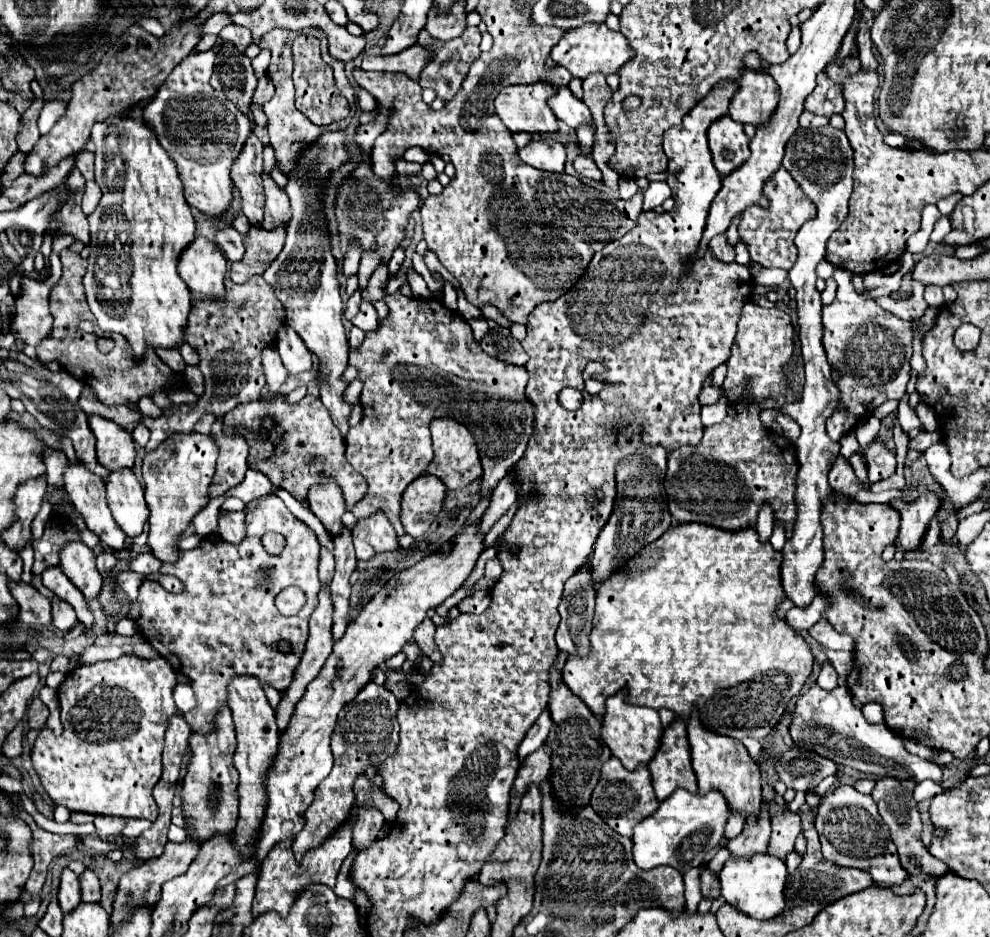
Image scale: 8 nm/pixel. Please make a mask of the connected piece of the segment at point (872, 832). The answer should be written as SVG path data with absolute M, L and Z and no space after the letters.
M838 785L832 793L822 797L814 827L820 835L824 859L840 867L856 867L868 871L872 879L884 887L900 885L908 879L908 873L900 867L890 831L882 823L872 795L862 795L852 785Z

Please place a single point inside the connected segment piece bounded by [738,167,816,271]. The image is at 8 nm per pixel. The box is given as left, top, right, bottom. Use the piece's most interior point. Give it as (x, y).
(769, 232)

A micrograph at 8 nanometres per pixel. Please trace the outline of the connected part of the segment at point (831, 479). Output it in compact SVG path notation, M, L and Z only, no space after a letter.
M838 457L828 473L828 482L834 491L840 491L848 497L854 497L858 491L868 491L870 481L860 481L854 475L854 469L850 463L844 461L844 457Z

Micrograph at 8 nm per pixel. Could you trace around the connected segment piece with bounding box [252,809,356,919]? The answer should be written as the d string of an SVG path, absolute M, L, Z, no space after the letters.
M354 809L354 817L352 817L352 821L348 821L348 825L340 827L336 831L336 835L332 835L320 847L316 847L316 849L312 849L312 851L308 851L304 855L302 865L296 865L296 861L294 861L292 839L282 839L282 843L276 843L280 849L272 847L272 851L260 863L256 897L254 897L254 905L252 905L252 917L256 919L258 915L264 915L268 911L276 911L280 917L286 917L290 907L292 907L292 903L296 901L296 897L310 883L322 883L322 885L334 887L336 885L336 875L340 871L340 865L342 865L342 861L346 859L346 855L352 849L352 827L354 827L354 821L356 821L356 809Z

